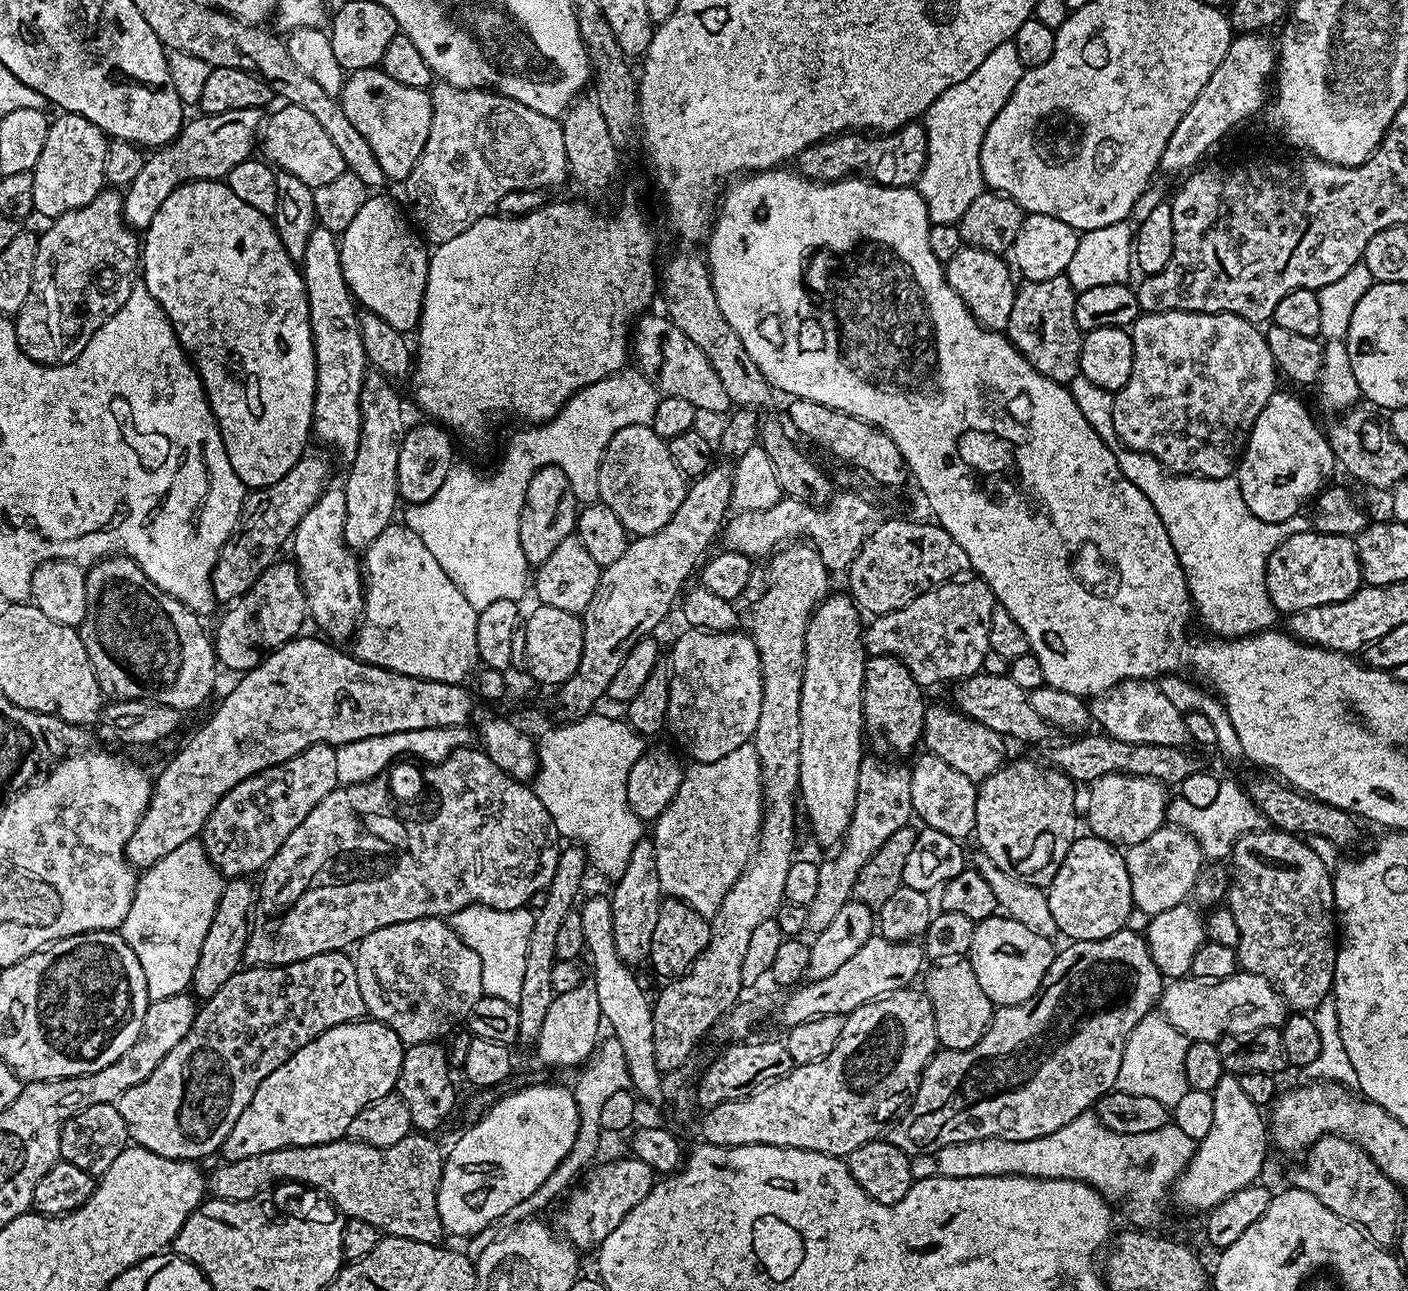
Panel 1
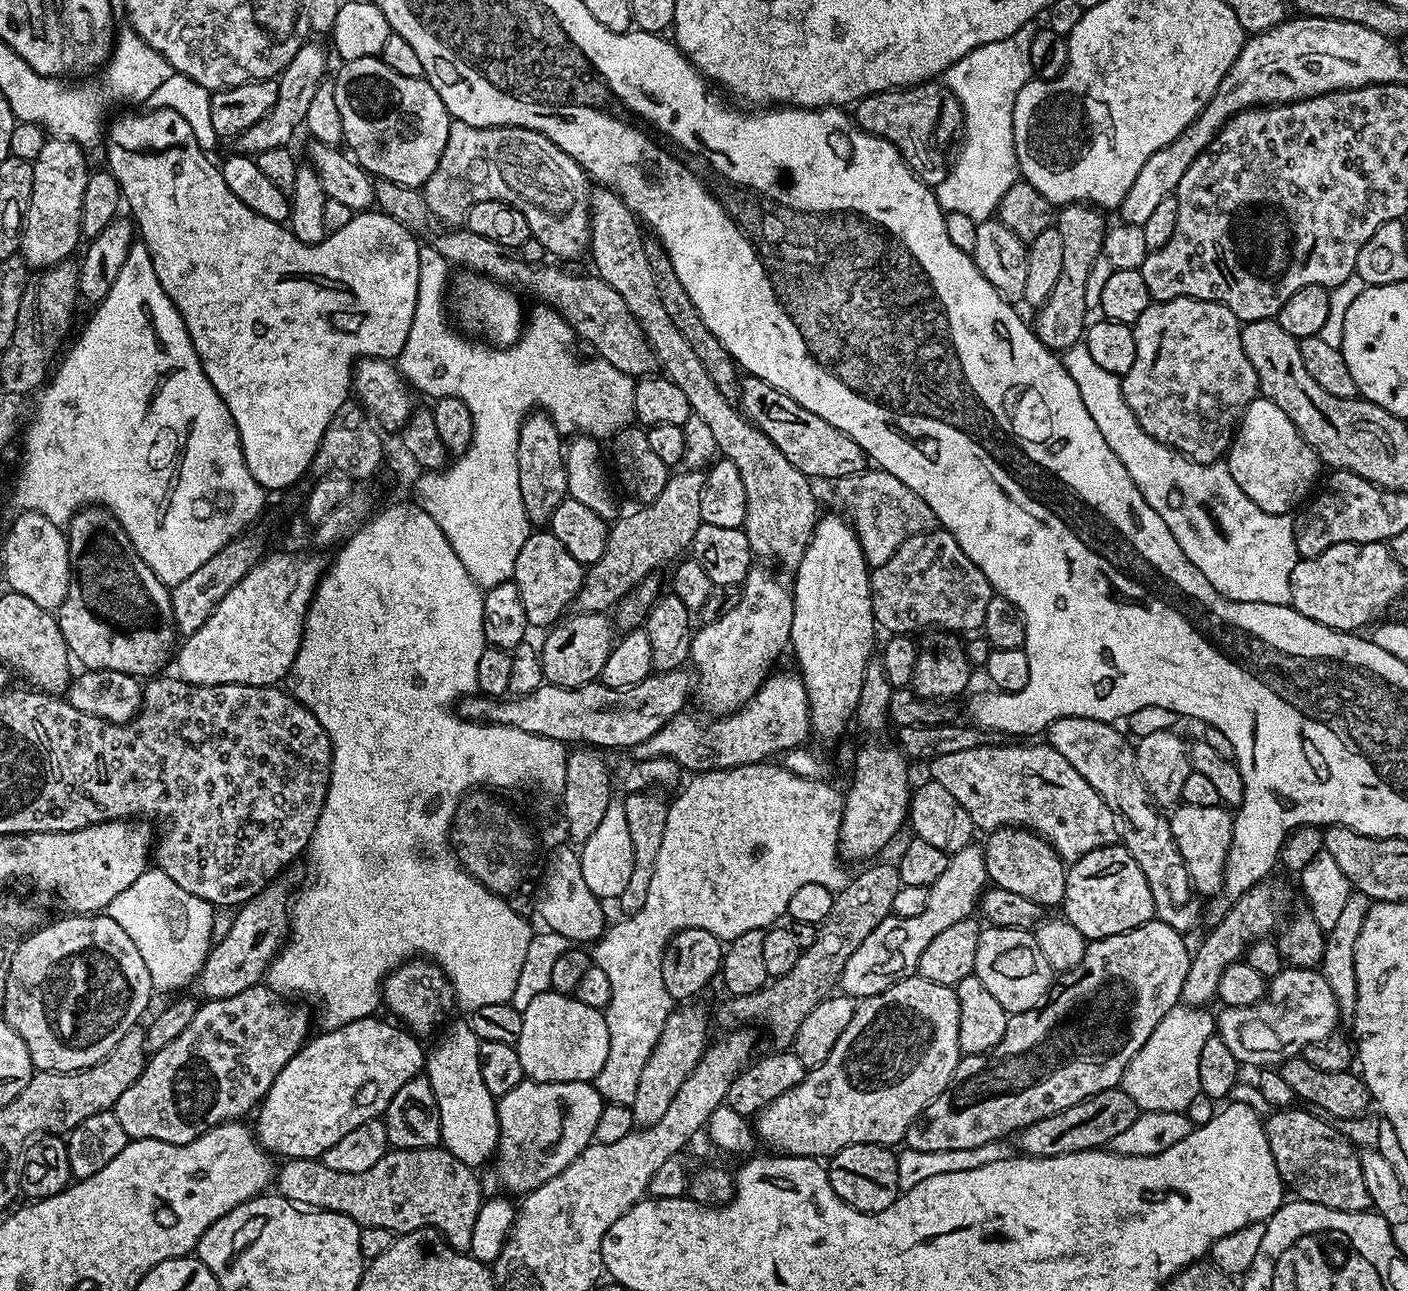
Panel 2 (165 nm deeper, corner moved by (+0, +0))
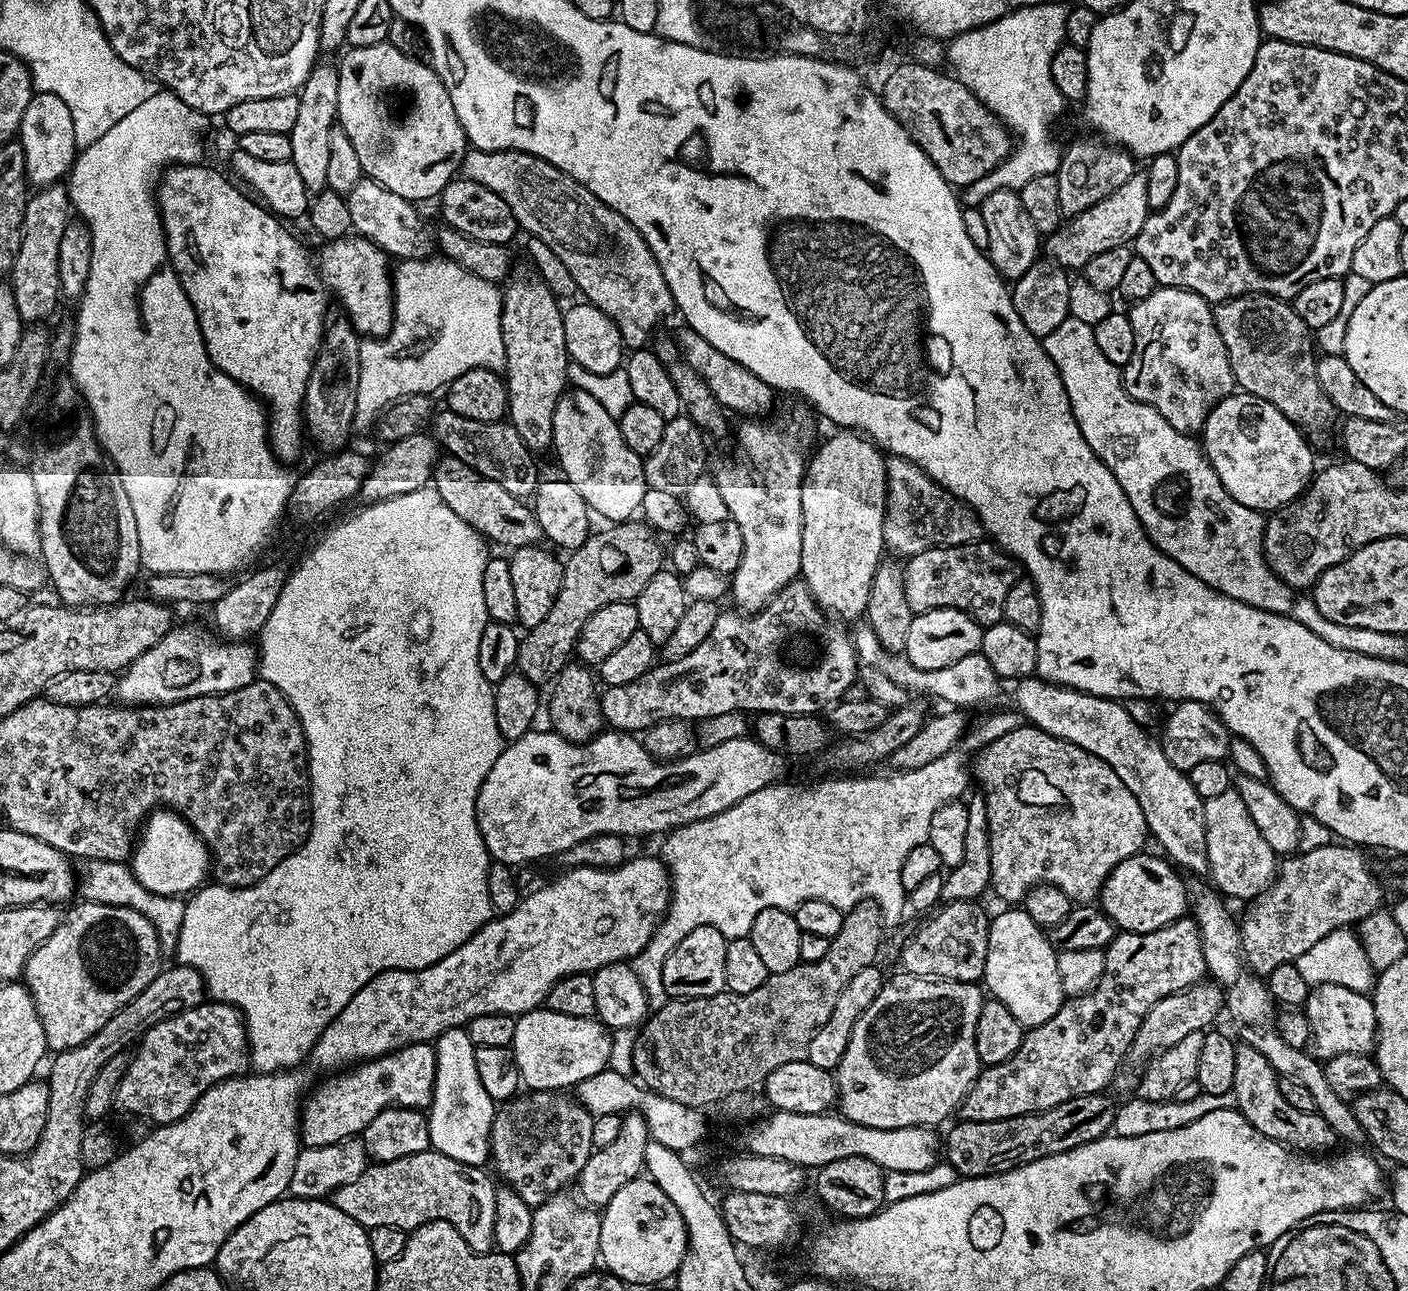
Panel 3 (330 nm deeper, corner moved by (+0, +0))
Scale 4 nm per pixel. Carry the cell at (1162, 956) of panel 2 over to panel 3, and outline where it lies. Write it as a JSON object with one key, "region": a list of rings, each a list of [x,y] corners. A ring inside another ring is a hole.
{"region":[[[1181,918],[1175,924],[1149,932],[1121,931],[1104,949],[1104,969],[1102,978],[1086,994],[1065,999],[1063,1006],[1042,1026],[1029,1028],[1024,1033],[1022,1046],[1006,1062],[989,1064],[977,1076],[970,1090],[960,1103],[960,1120],[970,1122],[994,1122],[998,1118],[1014,1118],[1031,1112],[1041,1112],[1058,1106],[1070,1098],[1086,1094],[1104,1092],[1115,1081],[1116,1073],[1121,1071],[1142,1018],[1162,998],[1174,994],[1191,984],[1205,979],[1204,955],[1200,945],[1200,927],[1191,918]]]}

